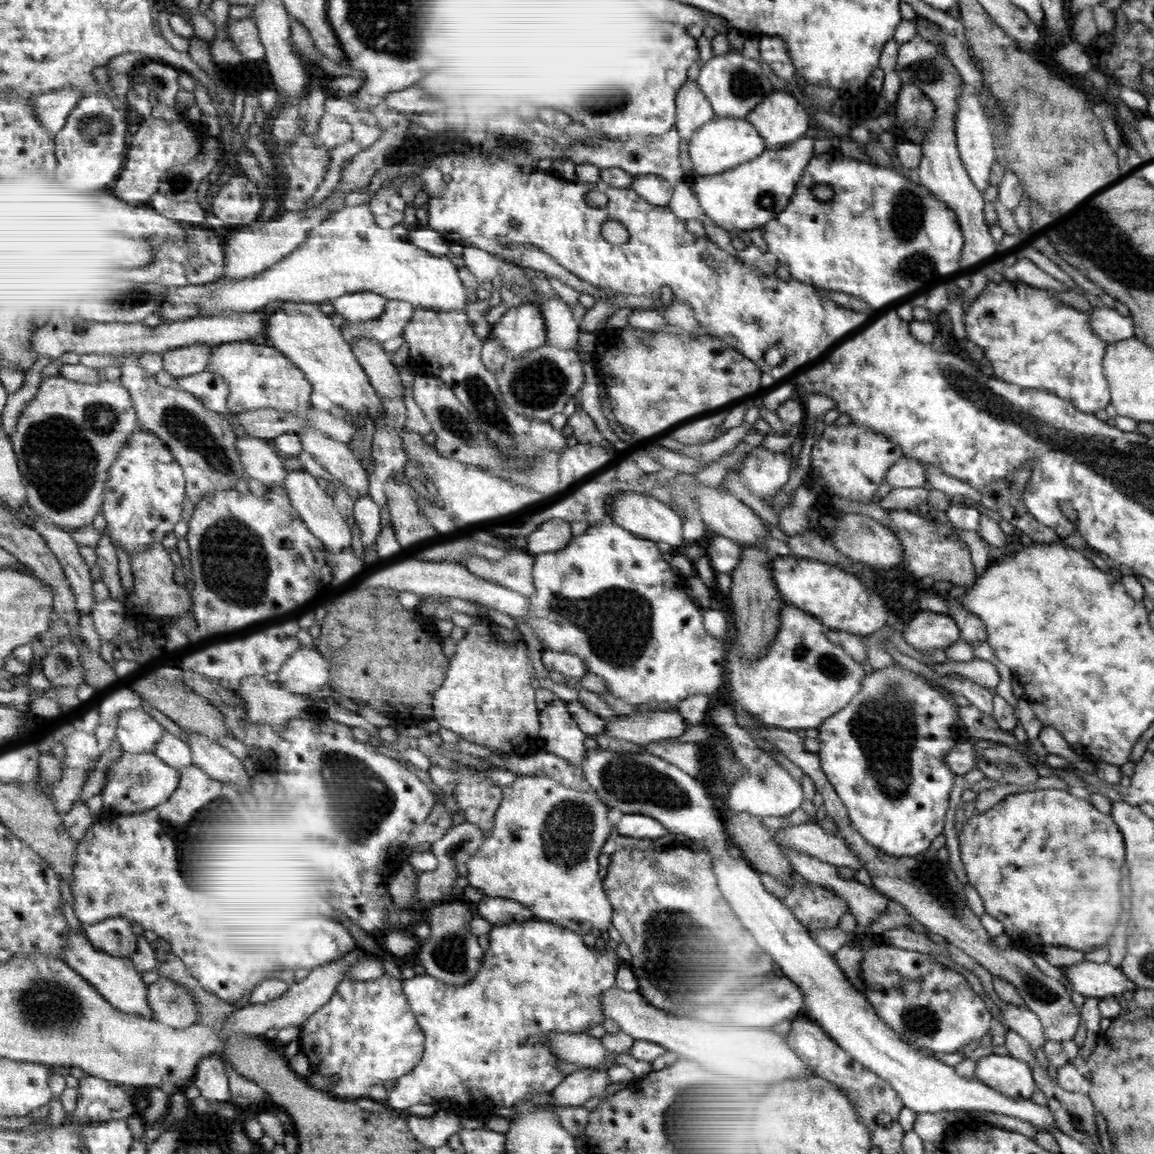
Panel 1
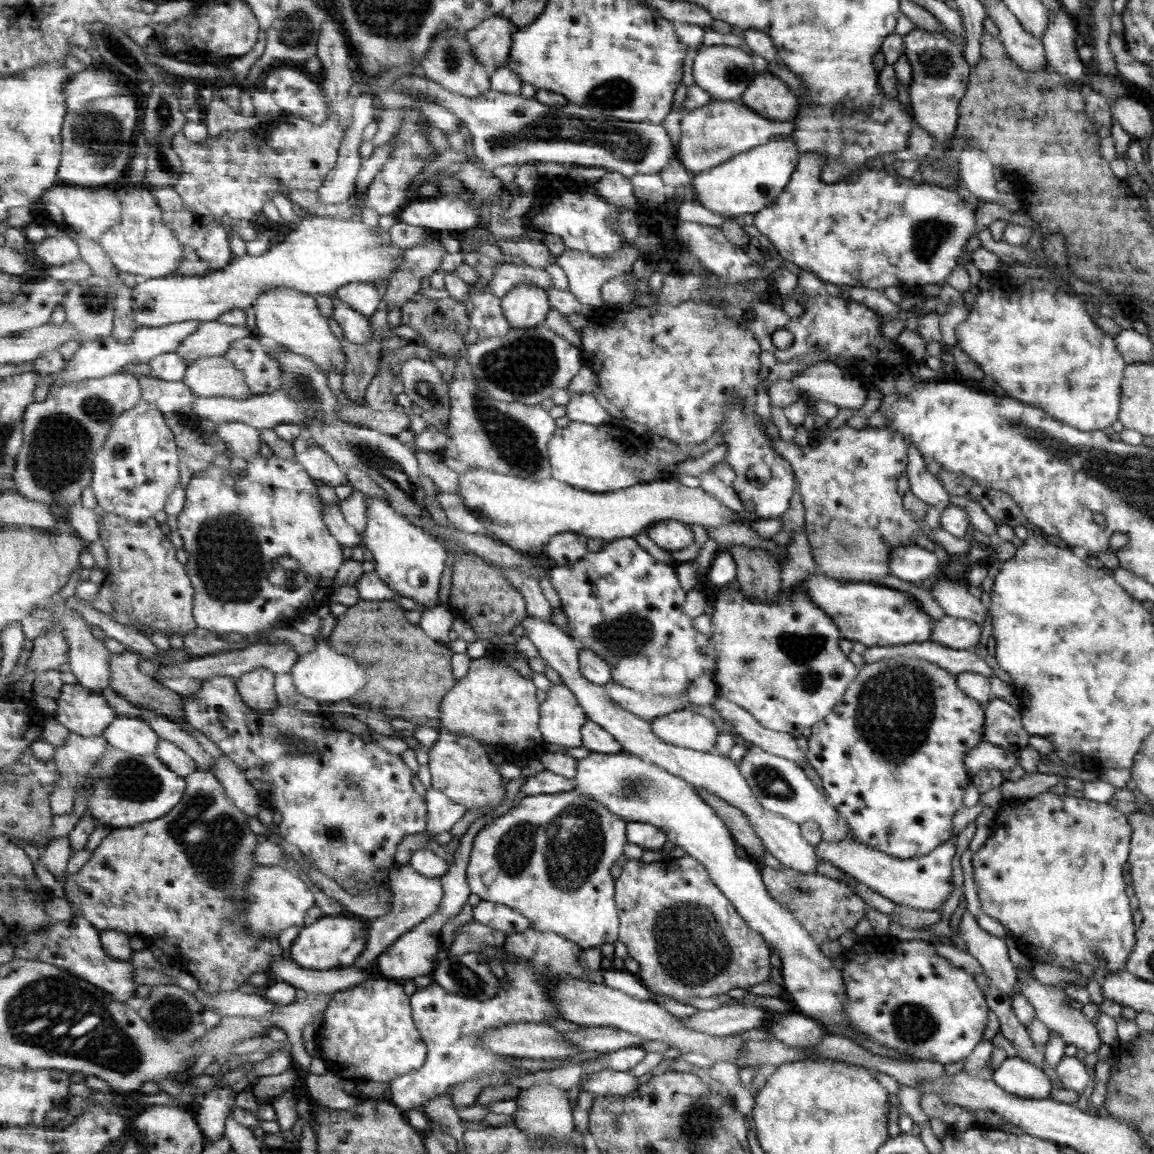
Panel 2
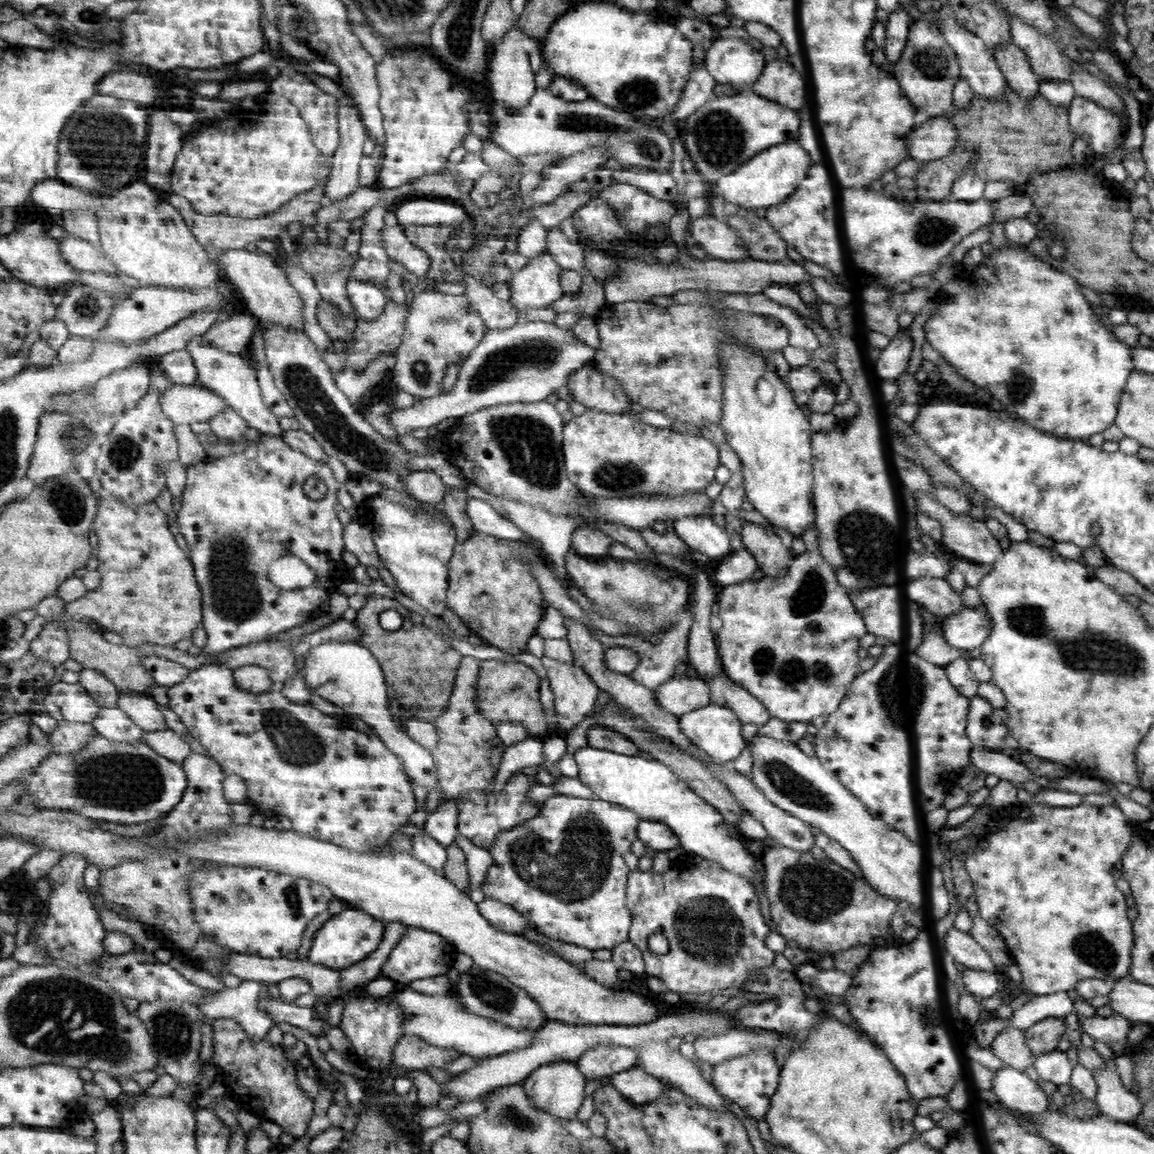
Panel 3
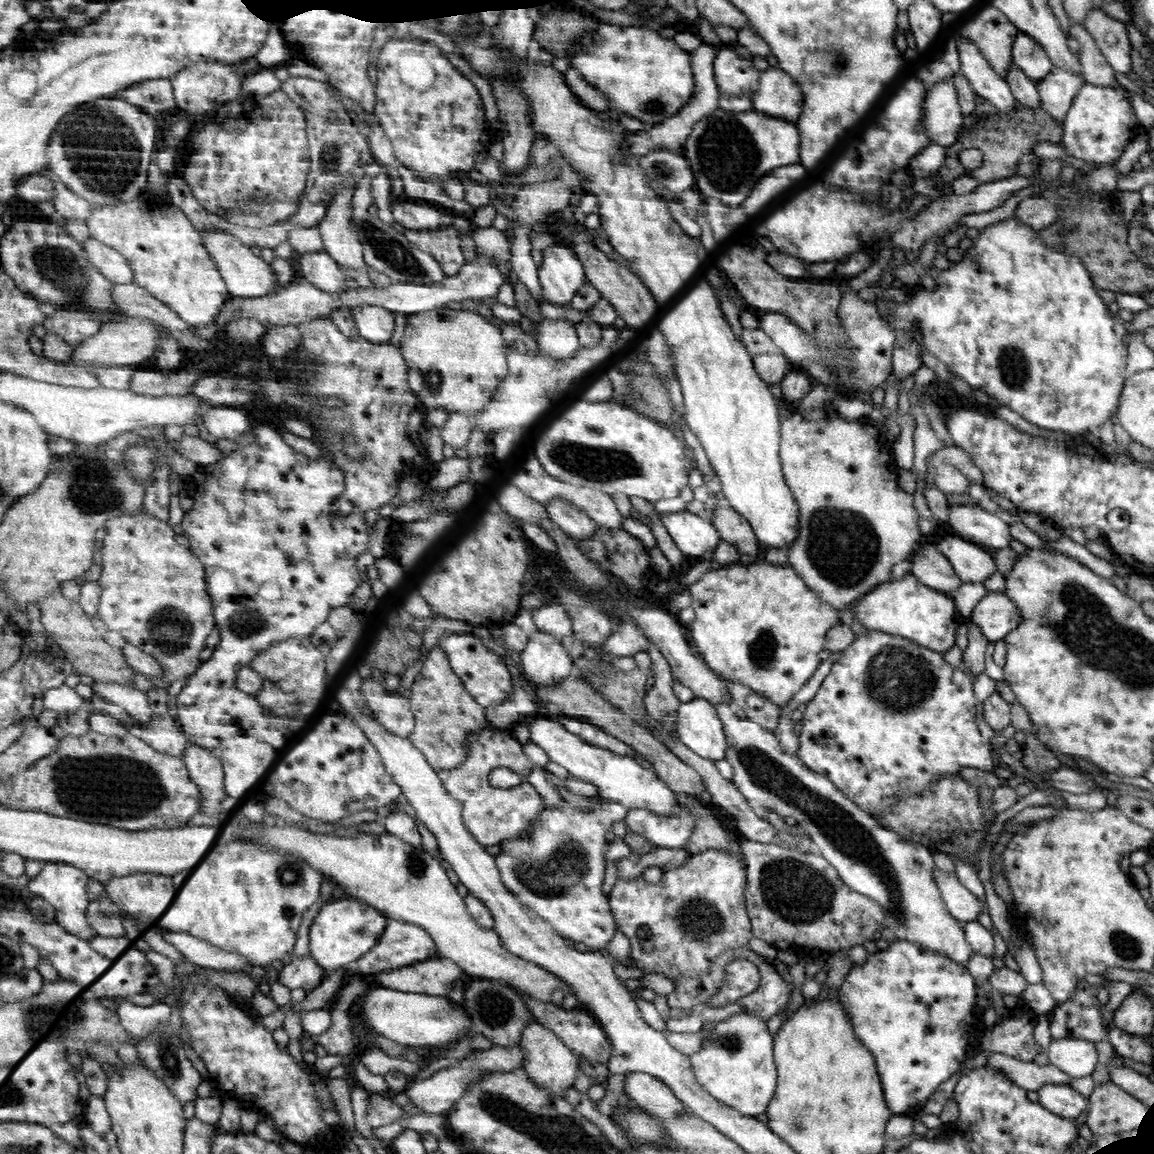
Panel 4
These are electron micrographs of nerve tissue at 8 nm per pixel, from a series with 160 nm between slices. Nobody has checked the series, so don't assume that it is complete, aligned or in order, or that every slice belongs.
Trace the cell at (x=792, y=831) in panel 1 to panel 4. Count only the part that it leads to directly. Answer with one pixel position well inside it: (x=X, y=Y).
(x=960, y=904)

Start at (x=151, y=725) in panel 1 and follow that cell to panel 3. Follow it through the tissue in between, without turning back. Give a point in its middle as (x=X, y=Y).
(x=113, y=723)

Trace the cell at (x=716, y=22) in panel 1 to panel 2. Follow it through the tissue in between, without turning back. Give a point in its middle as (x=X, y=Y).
(x=678, y=12)

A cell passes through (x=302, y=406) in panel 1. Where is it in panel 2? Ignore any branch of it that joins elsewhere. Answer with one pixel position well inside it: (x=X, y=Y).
(x=263, y=369)

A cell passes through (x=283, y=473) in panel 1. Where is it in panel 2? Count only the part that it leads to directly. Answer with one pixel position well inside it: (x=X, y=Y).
(x=243, y=440)

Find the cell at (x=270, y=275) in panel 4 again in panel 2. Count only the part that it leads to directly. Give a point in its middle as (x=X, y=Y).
(x=292, y=318)

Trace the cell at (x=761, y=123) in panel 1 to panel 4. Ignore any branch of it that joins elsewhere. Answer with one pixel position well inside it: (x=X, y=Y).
(x=779, y=96)

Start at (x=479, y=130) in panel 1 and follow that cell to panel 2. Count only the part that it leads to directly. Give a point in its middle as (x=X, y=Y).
(x=451, y=62)

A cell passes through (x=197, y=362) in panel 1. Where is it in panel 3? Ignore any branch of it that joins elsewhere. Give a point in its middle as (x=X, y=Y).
(x=235, y=337)

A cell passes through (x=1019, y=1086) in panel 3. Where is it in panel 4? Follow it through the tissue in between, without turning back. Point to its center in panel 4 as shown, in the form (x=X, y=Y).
(x=1063, y=1101)

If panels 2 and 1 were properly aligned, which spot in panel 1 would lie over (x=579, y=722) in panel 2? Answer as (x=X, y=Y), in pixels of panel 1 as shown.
(x=574, y=711)

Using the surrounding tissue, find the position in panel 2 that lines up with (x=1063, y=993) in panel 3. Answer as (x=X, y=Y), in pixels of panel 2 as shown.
(x=1080, y=991)

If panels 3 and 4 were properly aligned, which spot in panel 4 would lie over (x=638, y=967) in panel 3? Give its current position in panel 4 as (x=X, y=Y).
(x=626, y=963)

